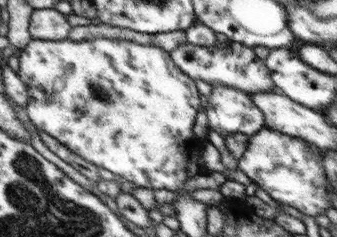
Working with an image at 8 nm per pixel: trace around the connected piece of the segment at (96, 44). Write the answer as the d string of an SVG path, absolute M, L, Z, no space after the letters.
M93 39L92 41L72 42L72 40L37 40L31 42L22 50L17 51L19 58L18 74L21 81L27 86L27 95L29 98L28 106L25 110L29 120L34 123L42 133L53 136L58 142L61 142L69 148L74 154L81 156L84 160L105 168L115 174L129 180L135 186L150 188L150 190L172 190L184 188L188 178L194 178L204 172L204 160L202 160L202 148L188 150L188 142L194 144L196 136L192 132L194 120L200 108L201 94L198 94L198 88L194 84L192 77L188 76L179 65L175 64L171 53L155 45L142 45L132 41L119 39Z

